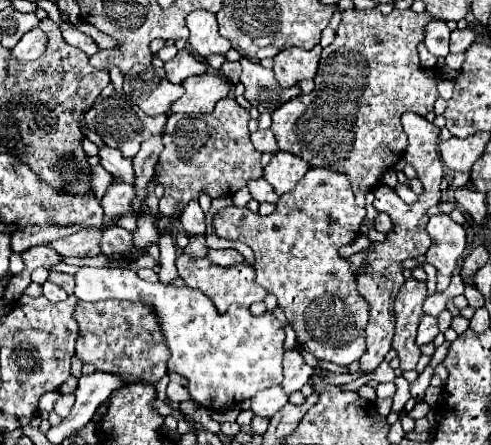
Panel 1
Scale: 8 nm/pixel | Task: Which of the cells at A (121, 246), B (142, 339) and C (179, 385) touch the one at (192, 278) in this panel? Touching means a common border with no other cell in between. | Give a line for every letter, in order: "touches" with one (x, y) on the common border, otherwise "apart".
A: apart
B: apart
C: apart

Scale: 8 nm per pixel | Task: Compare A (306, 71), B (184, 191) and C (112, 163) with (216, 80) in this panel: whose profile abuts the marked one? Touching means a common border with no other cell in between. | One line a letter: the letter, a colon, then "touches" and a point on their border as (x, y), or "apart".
A: apart
B: touches (203, 113)
C: apart

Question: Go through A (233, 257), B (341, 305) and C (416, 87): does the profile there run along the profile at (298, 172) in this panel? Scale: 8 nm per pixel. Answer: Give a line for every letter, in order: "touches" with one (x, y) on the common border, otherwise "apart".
A: apart
B: touches (296, 184)
C: touches (297, 156)

